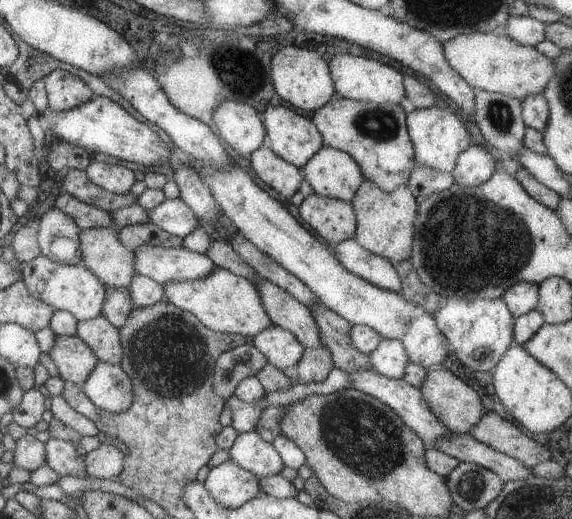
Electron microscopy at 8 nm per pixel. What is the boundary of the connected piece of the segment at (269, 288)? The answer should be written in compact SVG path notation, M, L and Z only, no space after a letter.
M261 277L255 284L263 298L265 310L275 325L293 333L304 348L319 348L323 345L320 341L320 329L306 305L289 296L289 292L273 284L271 280Z

